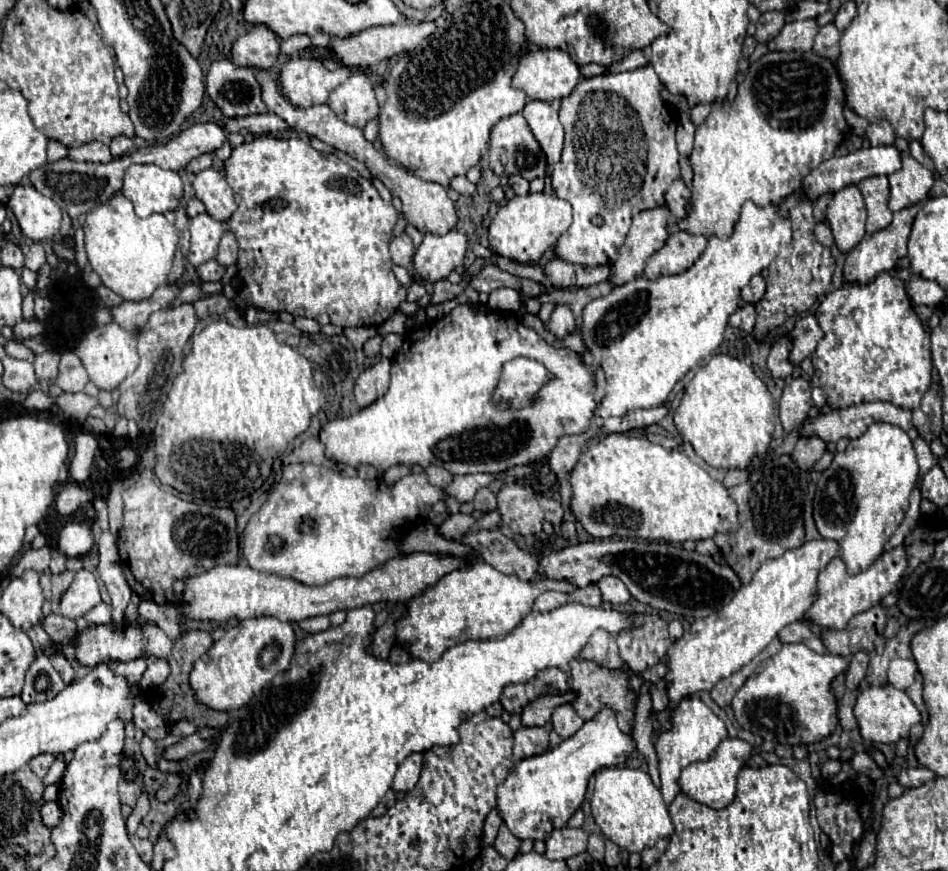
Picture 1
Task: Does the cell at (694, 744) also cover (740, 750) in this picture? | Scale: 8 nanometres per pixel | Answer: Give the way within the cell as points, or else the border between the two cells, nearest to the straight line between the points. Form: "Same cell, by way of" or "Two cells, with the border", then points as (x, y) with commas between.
Two cells, with the border (681, 792), (678, 781), (682, 769), (692, 763), (708, 761), (708, 759), (714, 756), (718, 745), (724, 739), (729, 738)

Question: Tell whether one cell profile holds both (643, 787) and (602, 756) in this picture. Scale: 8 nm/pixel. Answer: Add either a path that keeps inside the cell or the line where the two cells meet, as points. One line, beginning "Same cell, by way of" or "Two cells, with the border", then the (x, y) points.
Two cells, with the border (592, 781), (594, 775), (600, 769), (626, 765)

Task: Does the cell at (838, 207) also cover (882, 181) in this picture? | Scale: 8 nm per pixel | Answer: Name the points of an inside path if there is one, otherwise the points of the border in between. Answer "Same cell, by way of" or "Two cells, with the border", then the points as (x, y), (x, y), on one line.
Two cells, with the border (857, 185), (859, 187), (860, 193), (862, 194), (862, 197), (864, 198), (867, 209), (865, 236)

